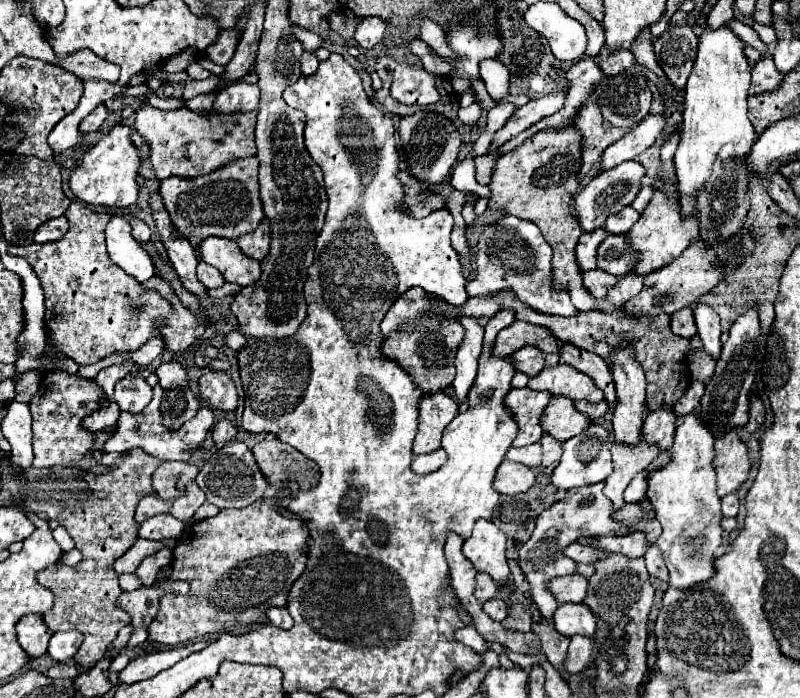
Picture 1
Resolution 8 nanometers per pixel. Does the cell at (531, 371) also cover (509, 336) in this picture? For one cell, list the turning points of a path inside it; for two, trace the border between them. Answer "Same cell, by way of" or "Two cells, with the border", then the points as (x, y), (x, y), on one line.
Two cells, with the border (511, 356), (516, 351), (518, 351), (518, 349), (521, 349), (522, 347), (527, 347), (528, 345), (535, 345), (536, 347), (539, 347), (545, 354)

